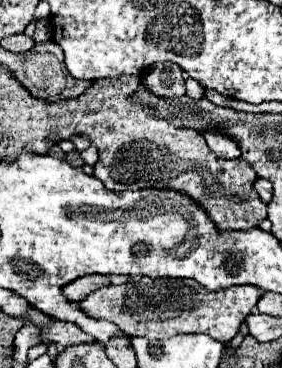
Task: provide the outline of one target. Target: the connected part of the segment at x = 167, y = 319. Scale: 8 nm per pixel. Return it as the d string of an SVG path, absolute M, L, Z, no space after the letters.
M131 277L123 285L101 287L77 305L91 319L105 319L117 325L123 333L145 339L167 339L179 333L207 333L209 337L227 343L231 341L243 319L253 311L261 291L255 285L229 287L221 291L207 291L195 279L169 277Z

